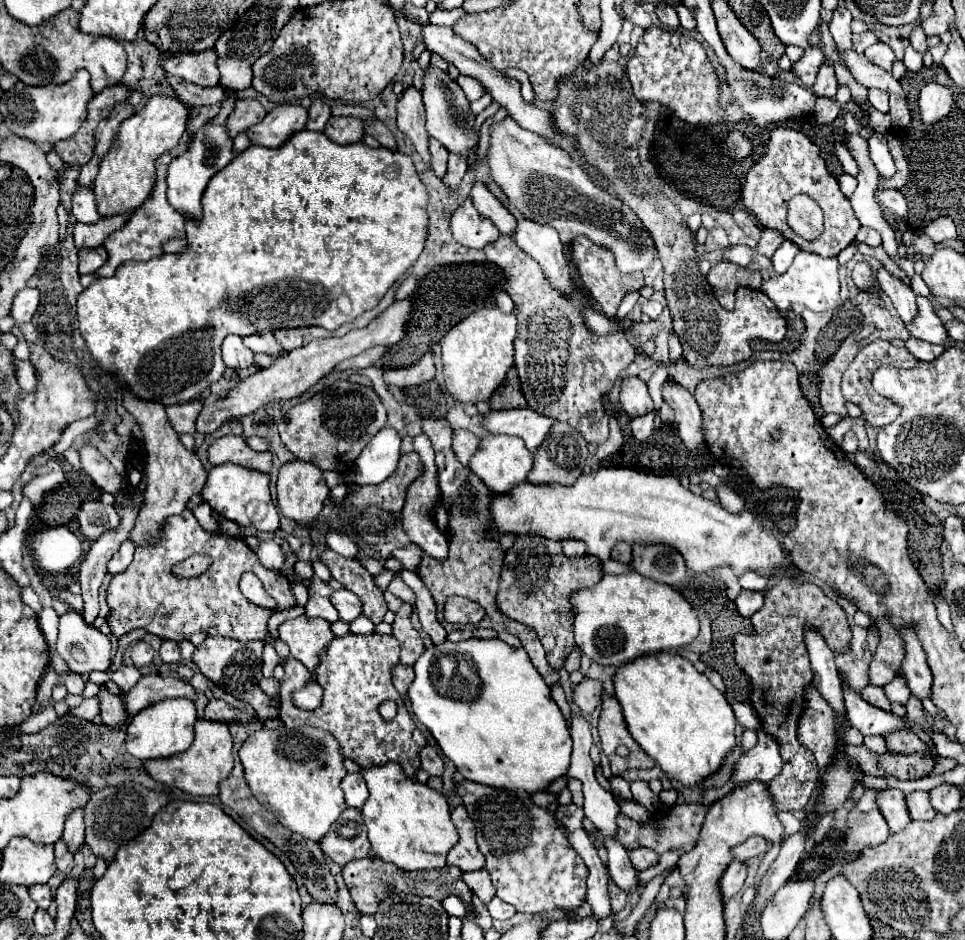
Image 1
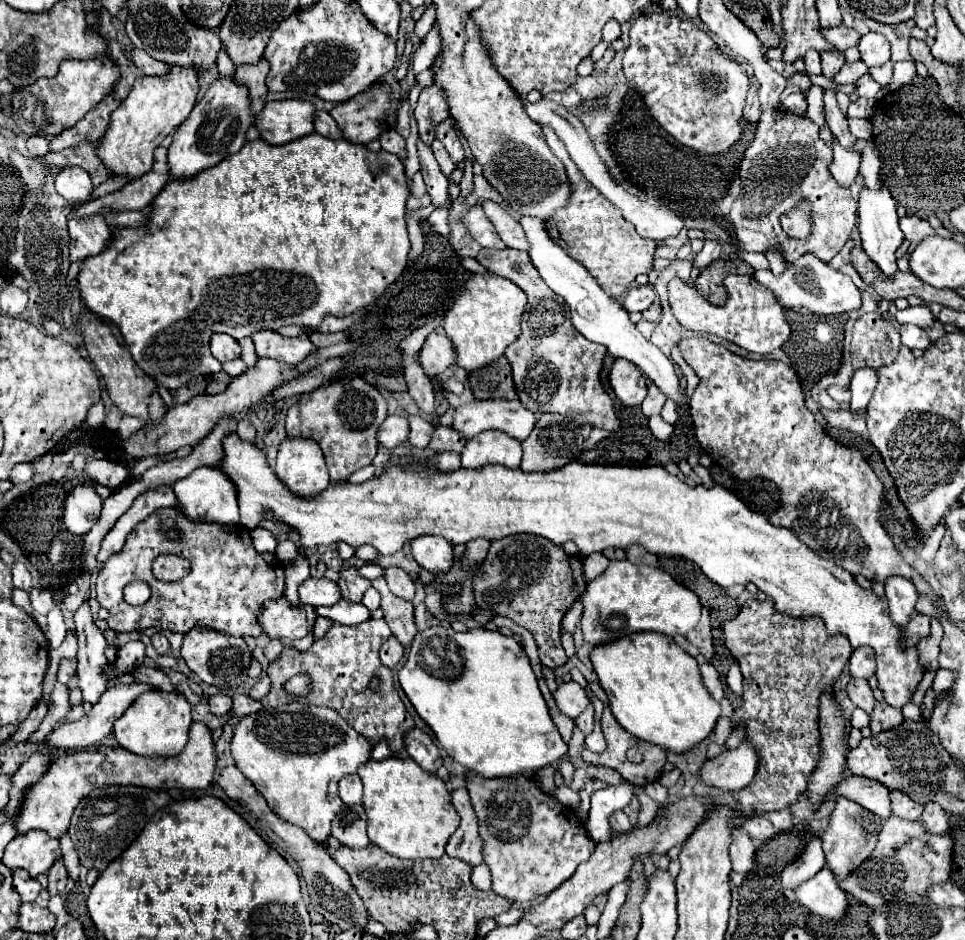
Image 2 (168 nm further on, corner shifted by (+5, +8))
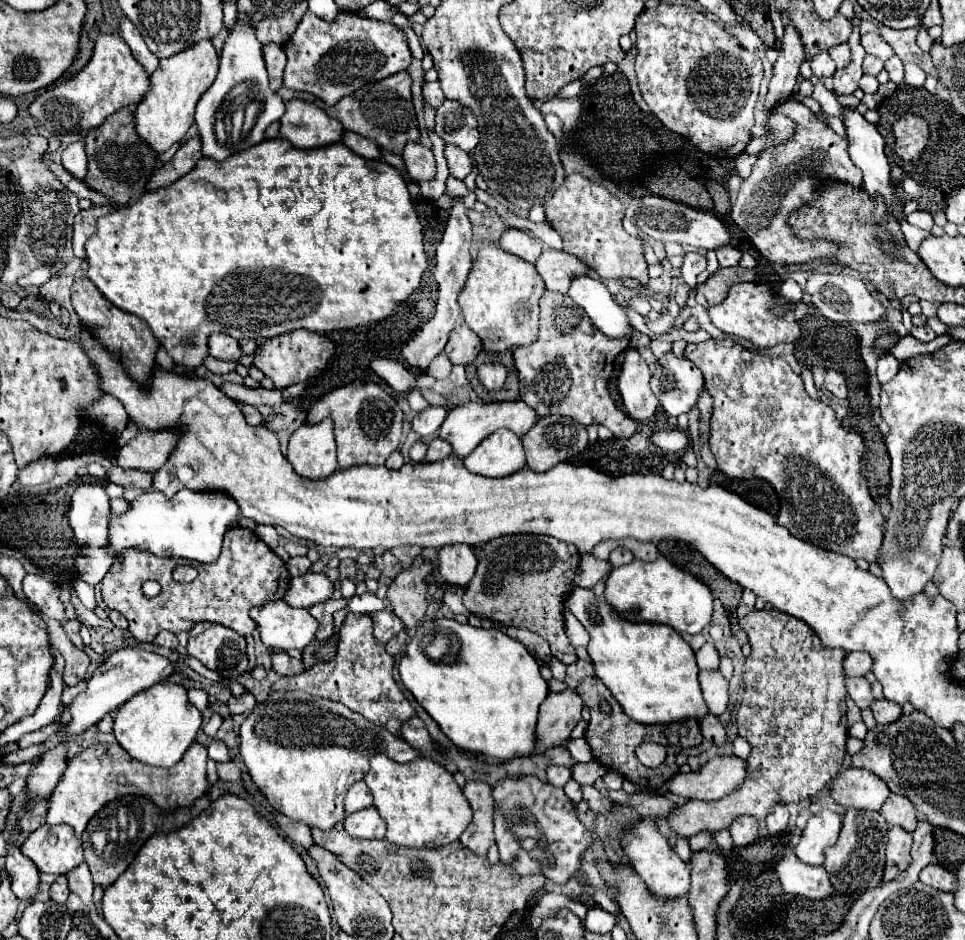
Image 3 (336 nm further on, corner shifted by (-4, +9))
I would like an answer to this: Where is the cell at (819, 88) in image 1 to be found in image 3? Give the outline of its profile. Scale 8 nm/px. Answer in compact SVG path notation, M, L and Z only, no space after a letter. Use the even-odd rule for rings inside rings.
M842 43L842 45L832 47L828 53L834 59L834 63L836 63L838 69L844 69L850 63L850 47L848 47L848 43Z

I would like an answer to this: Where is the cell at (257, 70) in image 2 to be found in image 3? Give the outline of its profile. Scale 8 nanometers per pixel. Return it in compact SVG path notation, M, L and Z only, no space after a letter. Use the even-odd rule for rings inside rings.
M266 43L264 45L264 59L266 59L268 77L270 77L270 89L278 91L282 87L282 75L284 75L284 67L286 67L286 53L280 45Z

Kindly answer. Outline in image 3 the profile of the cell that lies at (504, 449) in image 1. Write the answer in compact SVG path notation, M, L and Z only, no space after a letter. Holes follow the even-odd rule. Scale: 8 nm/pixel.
M508 429L494 431L464 459L464 465L474 475L484 477L508 477L514 471L526 467L524 447L520 437Z

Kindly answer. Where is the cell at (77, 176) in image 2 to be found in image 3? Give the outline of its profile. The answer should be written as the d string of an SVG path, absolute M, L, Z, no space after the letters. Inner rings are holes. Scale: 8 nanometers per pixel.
M84 141L70 143L62 151L62 165L80 181L86 177L86 153L84 153Z

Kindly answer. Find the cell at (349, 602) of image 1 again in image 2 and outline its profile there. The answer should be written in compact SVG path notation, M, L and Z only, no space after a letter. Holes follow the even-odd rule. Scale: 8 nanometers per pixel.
M307 578L299 586L299 598L301 598L301 604L309 604L317 608L317 606L333 606L343 596L335 582L327 578Z

